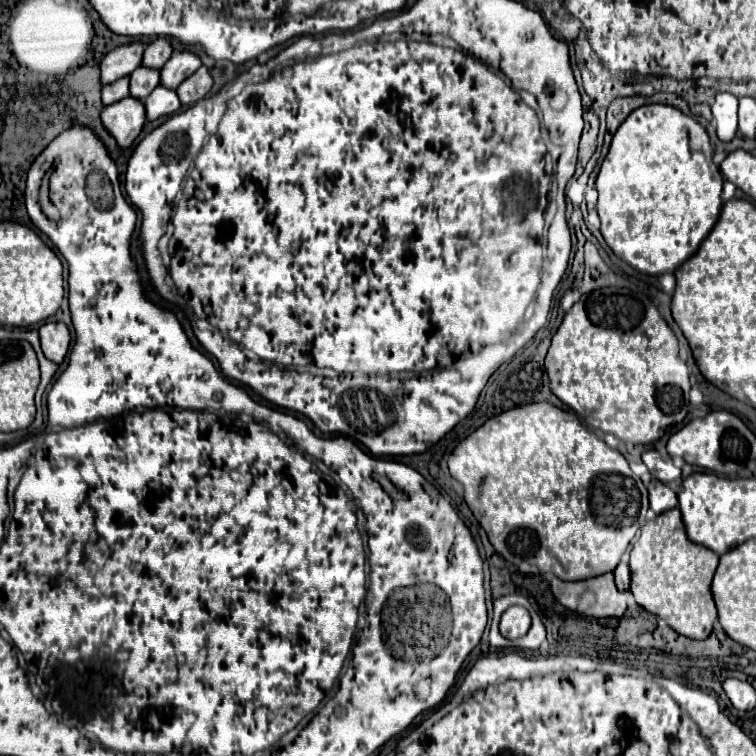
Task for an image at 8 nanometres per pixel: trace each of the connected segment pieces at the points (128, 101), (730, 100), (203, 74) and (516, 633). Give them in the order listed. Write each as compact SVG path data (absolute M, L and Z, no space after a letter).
M126 96L102 110L104 128L118 140L118 146L128 148L140 134L146 122L144 102L132 96Z
M724 92L724 94L716 94L714 104L712 104L712 114L716 120L716 132L718 138L728 142L732 140L732 136L738 130L738 118L736 118L736 110L738 110L738 98Z
M200 66L192 76L188 76L184 80L184 84L178 86L176 92L180 96L180 102L184 106L190 106L190 104L202 100L210 92L210 88L212 88L212 76L206 66Z
M510 606L500 620L500 634L504 638L520 638L528 632L530 628L530 614L524 606Z

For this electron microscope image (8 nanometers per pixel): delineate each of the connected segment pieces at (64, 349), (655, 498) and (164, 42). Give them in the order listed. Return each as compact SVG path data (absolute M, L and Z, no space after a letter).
M48 322L40 328L40 342L44 356L60 364L70 348L70 330L62 322Z
M652 480L650 482L650 486L648 486L648 498L650 498L650 508L656 514L662 514L662 512L678 506L676 492L672 488L668 488L666 484L662 484L660 480Z
M156 38L146 46L142 64L148 68L162 68L166 64L166 60L170 58L170 54L172 54L170 40L168 38Z

